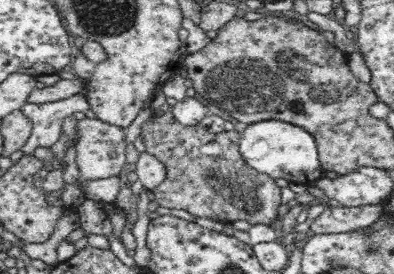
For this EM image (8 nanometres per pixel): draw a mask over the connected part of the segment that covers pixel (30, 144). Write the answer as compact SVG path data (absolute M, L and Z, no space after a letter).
M77 93L57 102L43 104L25 103L23 114L33 124L31 137L22 147L25 156L33 156L40 147L52 147L58 142L65 118L71 116L84 117L91 110L85 93Z

